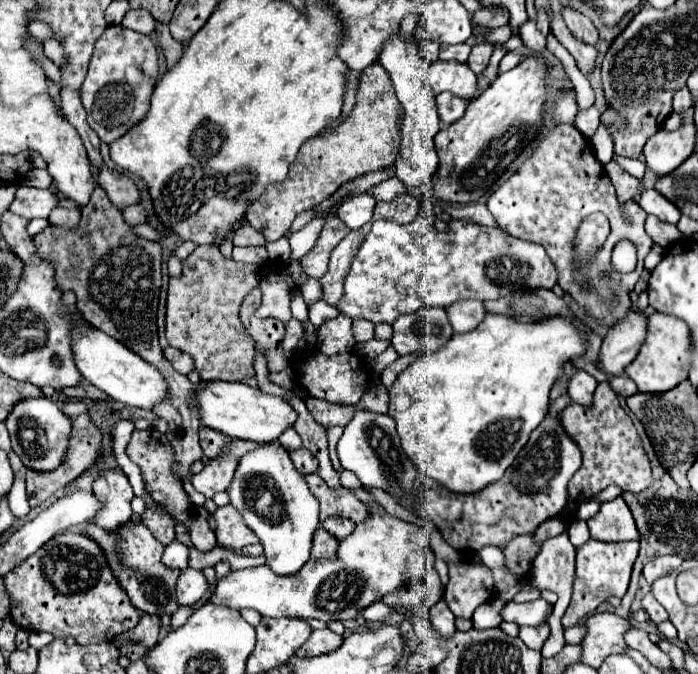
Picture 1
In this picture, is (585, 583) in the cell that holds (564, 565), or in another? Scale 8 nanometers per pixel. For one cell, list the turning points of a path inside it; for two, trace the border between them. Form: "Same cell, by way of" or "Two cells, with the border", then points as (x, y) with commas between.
Two cells, with the border (567, 607), (571, 602), (571, 597), (573, 594), (573, 585), (576, 579), (576, 549)

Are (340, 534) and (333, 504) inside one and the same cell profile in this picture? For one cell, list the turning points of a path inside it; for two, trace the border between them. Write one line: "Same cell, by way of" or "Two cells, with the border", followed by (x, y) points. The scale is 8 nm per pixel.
Two cells, with the border (320, 524), (323, 524), (328, 518), (338, 516), (344, 518), (351, 518), (351, 521), (354, 521), (356, 524)

